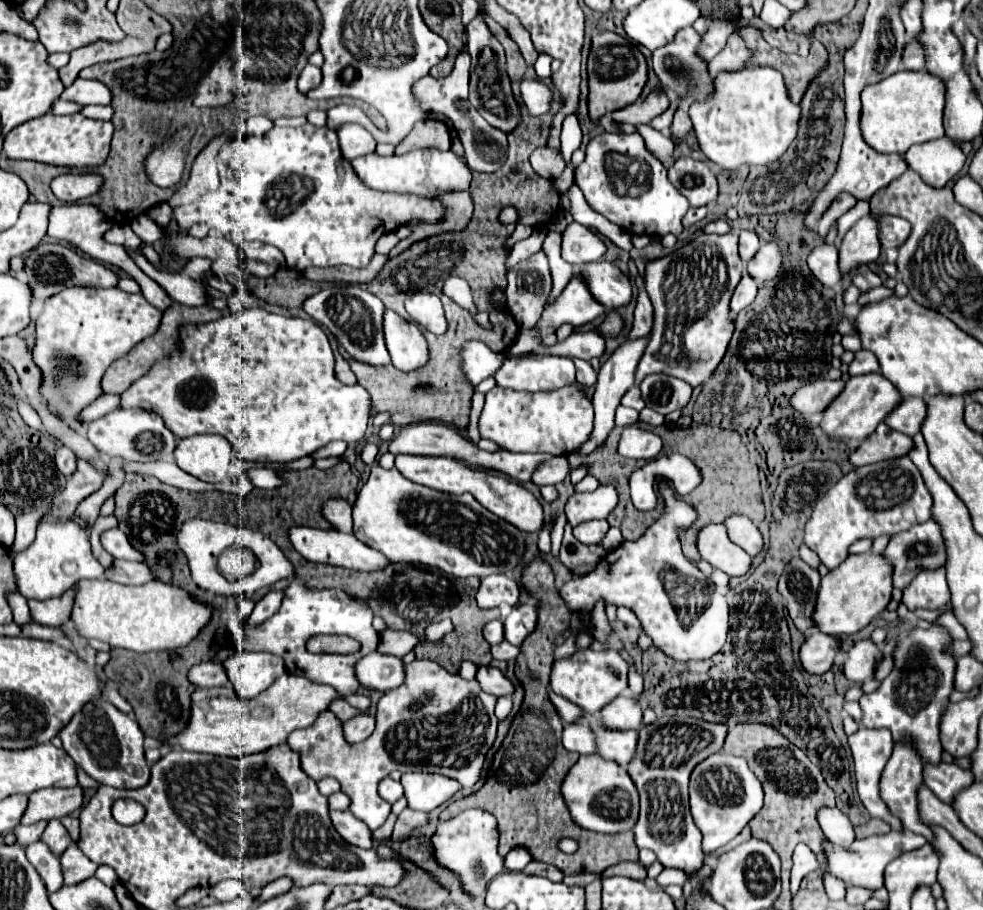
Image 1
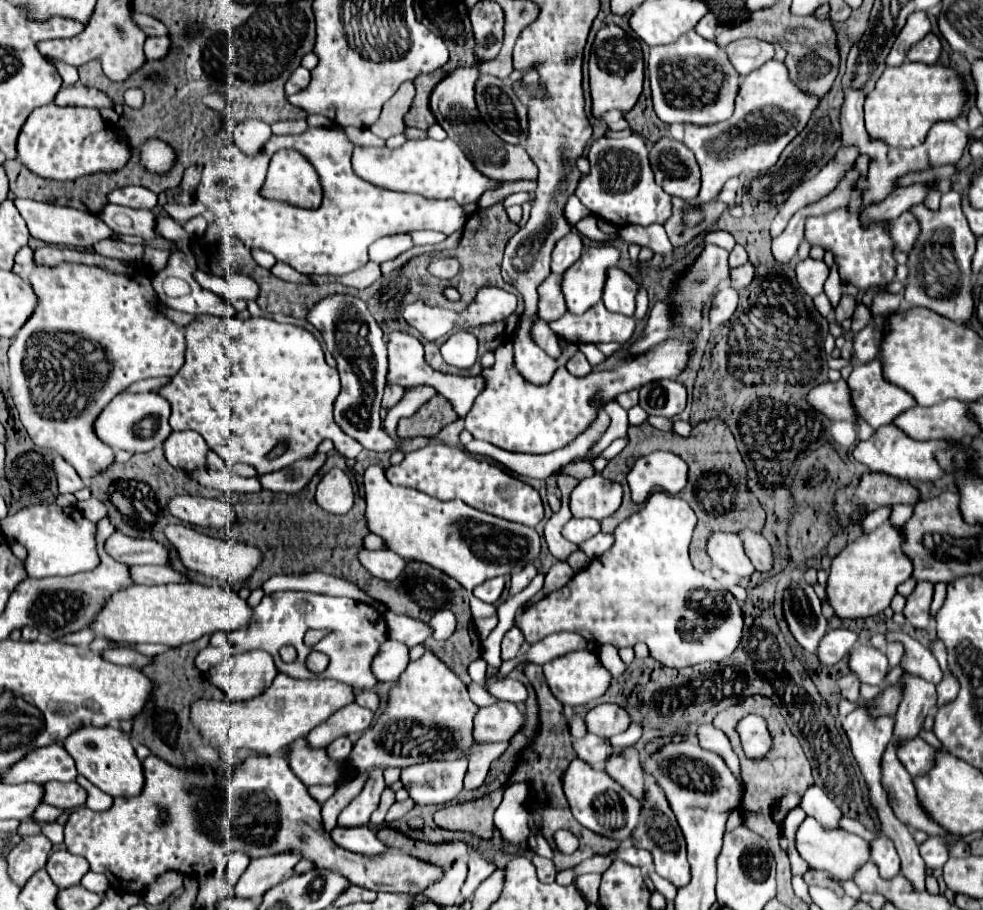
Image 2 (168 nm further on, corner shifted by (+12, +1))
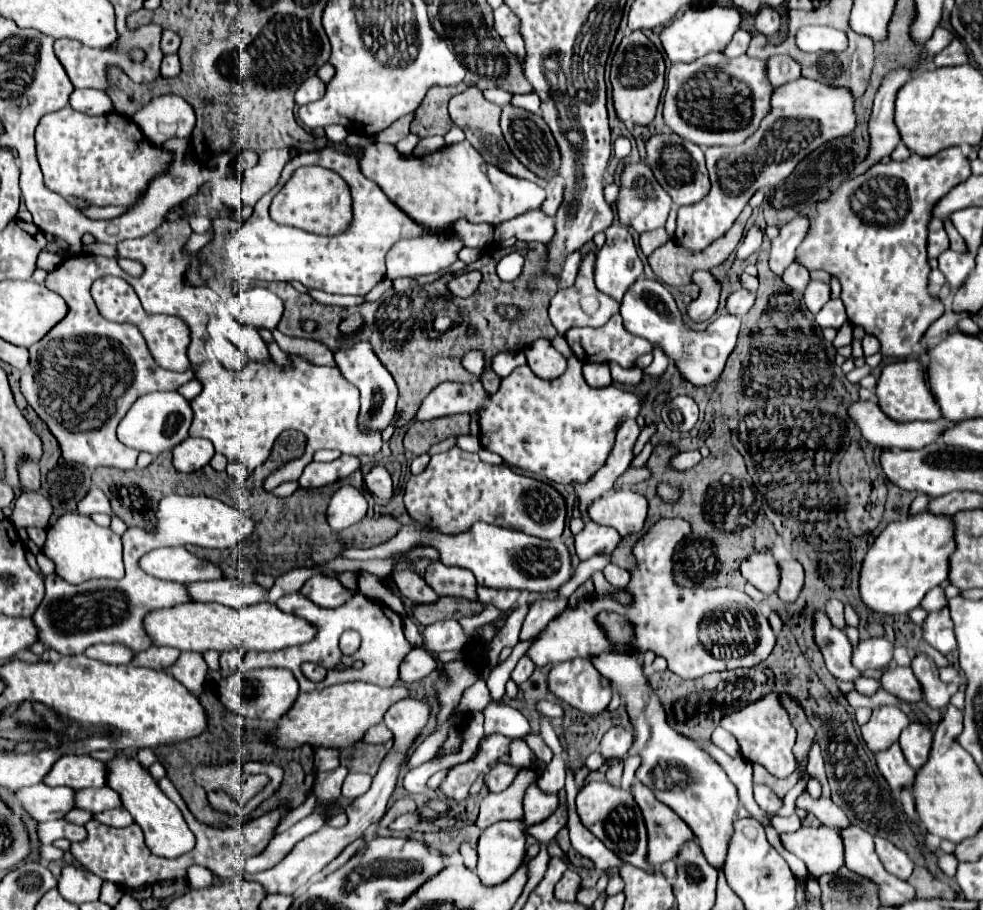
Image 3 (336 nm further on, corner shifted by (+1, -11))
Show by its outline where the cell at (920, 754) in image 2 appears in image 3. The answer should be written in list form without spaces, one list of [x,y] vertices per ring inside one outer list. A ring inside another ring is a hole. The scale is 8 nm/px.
[[[912,721],[900,735],[900,747],[912,769],[918,769],[928,759],[932,747],[932,729],[920,721]]]

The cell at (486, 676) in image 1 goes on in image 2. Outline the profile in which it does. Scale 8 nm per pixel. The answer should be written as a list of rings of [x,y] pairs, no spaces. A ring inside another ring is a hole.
[[[485,677],[485,689],[501,699],[501,701],[511,701],[511,703],[523,703],[527,697],[527,689],[525,685],[521,685],[519,681],[513,681],[509,677],[497,679],[497,677]]]

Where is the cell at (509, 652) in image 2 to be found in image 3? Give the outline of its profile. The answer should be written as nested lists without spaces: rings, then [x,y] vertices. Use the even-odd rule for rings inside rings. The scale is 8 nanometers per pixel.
[[[524,655],[524,657],[518,661],[516,669],[512,671],[512,681],[514,681],[516,685],[522,685],[522,683],[532,675],[532,671],[534,671],[534,665],[532,665],[532,661],[528,661],[528,657]]]

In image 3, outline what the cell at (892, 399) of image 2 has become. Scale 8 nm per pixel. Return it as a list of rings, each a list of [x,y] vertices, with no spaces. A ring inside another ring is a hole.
[[[906,359],[886,365],[876,385],[876,395],[880,407],[884,407],[884,413],[896,421],[936,421],[942,417],[936,397],[926,381],[926,365],[920,359]]]

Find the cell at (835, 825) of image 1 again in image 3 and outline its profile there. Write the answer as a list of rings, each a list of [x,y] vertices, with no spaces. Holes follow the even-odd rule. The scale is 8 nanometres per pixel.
[[[814,741],[810,751],[808,751],[808,773],[816,775],[820,781],[822,781],[822,795],[824,797],[830,797],[830,789],[828,789],[828,783],[826,783],[826,773],[824,773],[824,757],[822,757],[822,749],[820,749],[820,743]]]

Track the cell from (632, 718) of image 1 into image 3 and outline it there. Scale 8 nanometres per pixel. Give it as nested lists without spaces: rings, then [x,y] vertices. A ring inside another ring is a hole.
[[[612,727],[600,741],[600,755],[610,761],[610,759],[624,759],[634,737],[630,731],[622,727]]]

